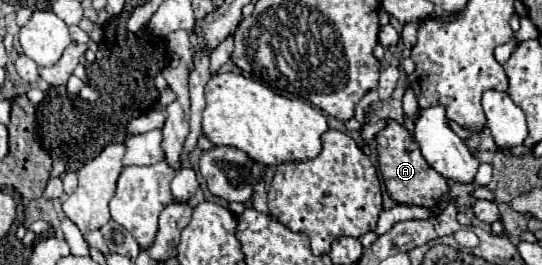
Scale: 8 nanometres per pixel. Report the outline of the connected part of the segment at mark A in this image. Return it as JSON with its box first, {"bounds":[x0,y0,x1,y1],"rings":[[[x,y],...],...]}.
{"bounds":[376,119,450,207],"rings":[[[388,119],[386,127],[376,135],[376,147],[378,147],[378,167],[382,171],[386,191],[396,203],[420,205],[420,207],[436,207],[440,197],[450,193],[448,179],[444,179],[440,173],[436,173],[426,163],[426,159],[422,157],[414,137],[400,123]]]}

